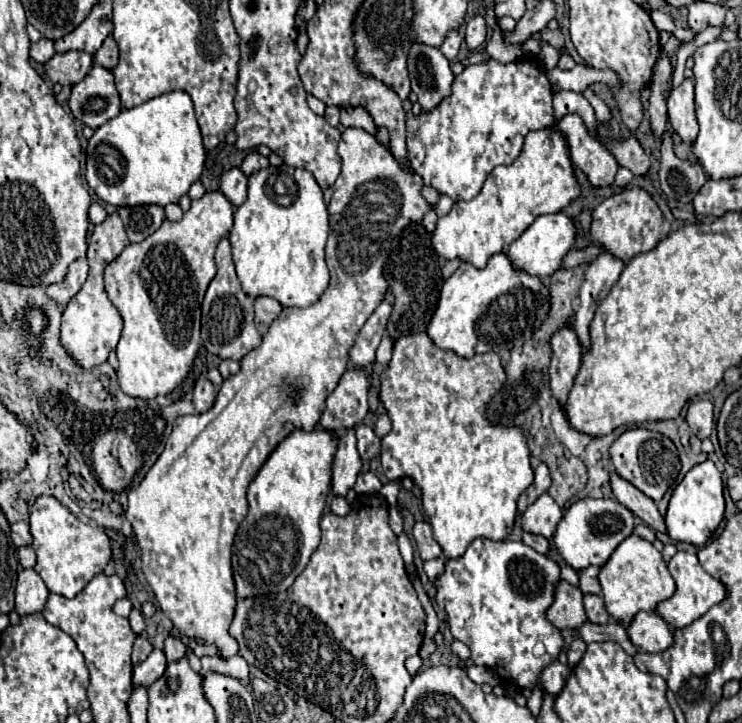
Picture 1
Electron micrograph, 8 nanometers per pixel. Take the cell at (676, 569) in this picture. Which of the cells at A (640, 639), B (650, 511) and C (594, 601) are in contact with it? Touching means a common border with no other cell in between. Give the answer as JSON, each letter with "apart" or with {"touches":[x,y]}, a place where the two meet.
{"A":{"touches":[664,620]},"B":"apart","C":"apart"}

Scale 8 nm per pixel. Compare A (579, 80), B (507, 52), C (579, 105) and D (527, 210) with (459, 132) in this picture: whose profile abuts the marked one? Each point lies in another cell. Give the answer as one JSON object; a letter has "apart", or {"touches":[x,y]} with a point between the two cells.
{"A":{"touches":[549,82]},"B":{"touches":[507,63]},"C":{"touches":[552,107]},"D":{"touches":[503,164]}}

